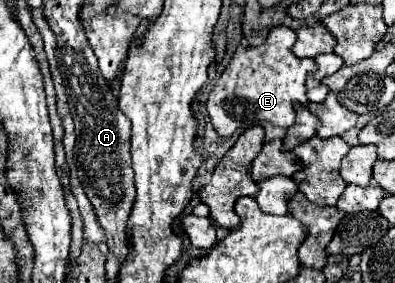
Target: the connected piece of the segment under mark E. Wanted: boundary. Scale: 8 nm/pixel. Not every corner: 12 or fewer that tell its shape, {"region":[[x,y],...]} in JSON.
{"region":[[273,26],[265,44],[235,50],[205,104],[231,138],[257,122],[289,128],[309,104],[313,58]]}

